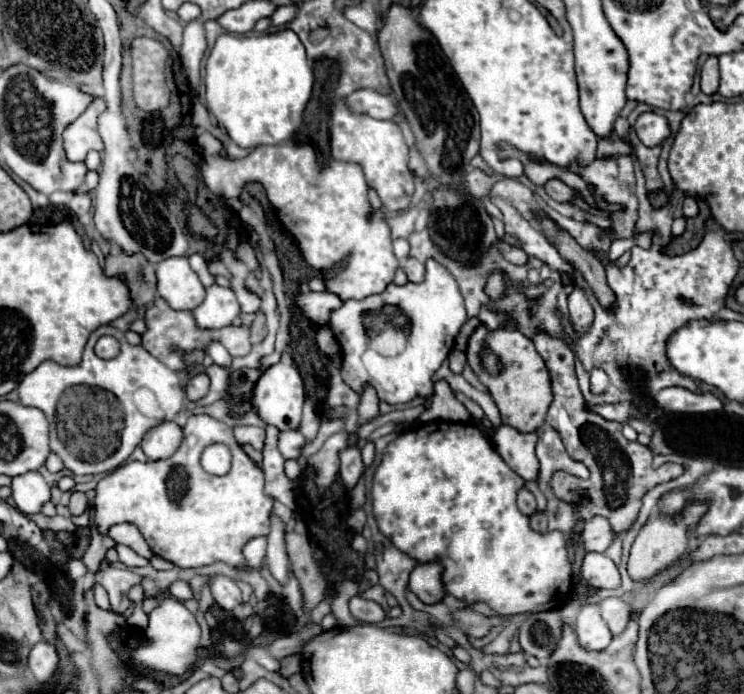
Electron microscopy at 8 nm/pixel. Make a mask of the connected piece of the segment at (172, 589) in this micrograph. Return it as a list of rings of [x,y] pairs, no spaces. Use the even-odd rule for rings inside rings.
[[[178,580],[174,582],[167,590],[167,595],[172,595],[181,601],[191,599],[192,591],[186,581]]]

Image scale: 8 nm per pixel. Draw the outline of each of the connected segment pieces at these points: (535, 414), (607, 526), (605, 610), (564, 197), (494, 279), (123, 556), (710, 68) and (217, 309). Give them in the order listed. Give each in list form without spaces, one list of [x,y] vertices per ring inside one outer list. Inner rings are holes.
[[[479,325],[473,331],[473,335],[469,339],[469,347],[467,347],[467,363],[471,365],[471,369],[477,373],[481,383],[493,395],[493,401],[497,403],[497,407],[501,411],[503,423],[509,423],[511,427],[515,427],[521,433],[533,433],[533,431],[541,429],[545,423],[549,403],[553,401],[553,393],[549,391],[549,373],[545,371],[545,361],[539,355],[529,355],[525,361],[523,359],[521,361],[501,361],[501,371],[497,375],[491,375],[483,369],[481,359],[475,357],[475,343],[481,343],[483,333],[485,333],[485,325]]]
[[[593,517],[585,521],[585,529],[581,533],[581,539],[585,543],[587,551],[599,551],[603,553],[615,539],[615,533],[611,529],[611,523],[605,517]]]
[[[609,597],[605,601],[599,603],[601,607],[601,617],[605,619],[605,623],[609,625],[613,635],[619,635],[625,631],[629,619],[631,619],[631,607],[627,601],[619,599],[619,597]]]
[[[551,179],[547,185],[545,185],[545,191],[555,199],[555,201],[561,201],[561,203],[567,203],[575,197],[575,191],[569,189],[563,181],[559,179]]]
[[[493,271],[487,281],[485,281],[485,287],[483,291],[493,299],[493,301],[499,301],[503,295],[505,295],[505,287],[507,285],[507,275],[501,273],[501,271]]]
[[[115,545],[115,549],[117,549],[117,555],[119,555],[119,561],[125,563],[127,567],[143,567],[143,565],[149,563],[147,559],[143,559],[141,555],[137,555],[137,553],[135,553],[131,547],[127,547],[127,545]]]
[[[709,57],[701,69],[701,91],[705,95],[717,93],[719,75],[717,75],[717,57]]]
[[[211,285],[207,289],[207,295],[203,303],[193,311],[199,327],[227,327],[233,323],[233,319],[241,313],[237,297],[231,289]]]

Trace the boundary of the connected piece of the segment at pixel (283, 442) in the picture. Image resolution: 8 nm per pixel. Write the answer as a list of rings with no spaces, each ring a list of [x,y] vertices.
[[[281,431],[279,433],[279,451],[285,459],[301,457],[303,445],[305,445],[305,437],[299,431]]]

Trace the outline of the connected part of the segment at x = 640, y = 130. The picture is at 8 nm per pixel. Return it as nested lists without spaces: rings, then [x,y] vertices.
[[[641,113],[637,125],[635,125],[635,131],[637,131],[637,137],[647,145],[647,147],[655,147],[655,145],[661,145],[669,135],[671,135],[671,129],[669,129],[669,121],[665,115],[659,115],[659,113]]]

